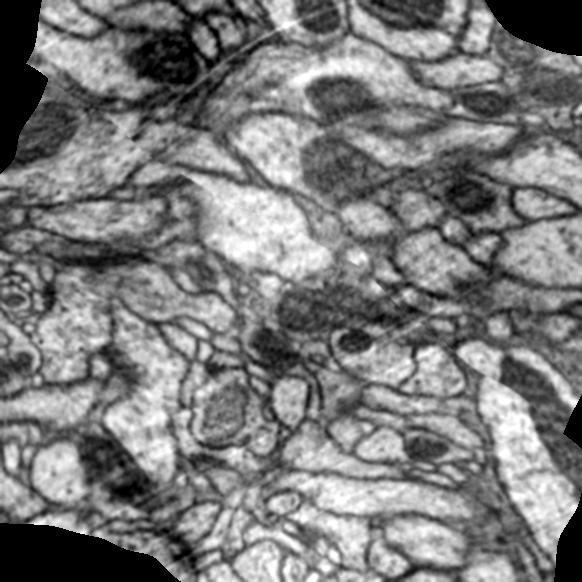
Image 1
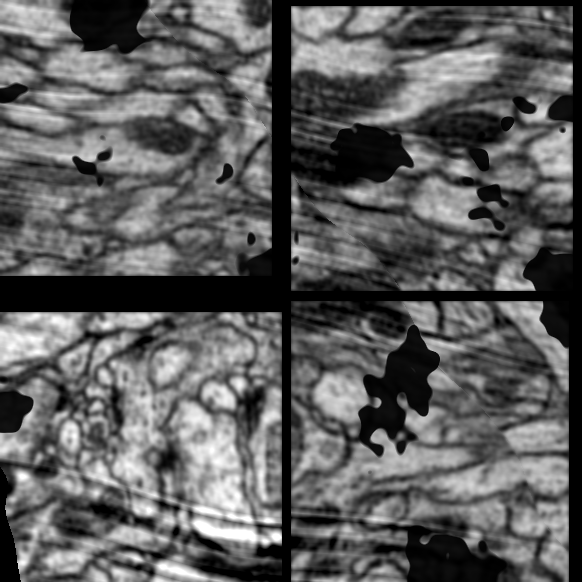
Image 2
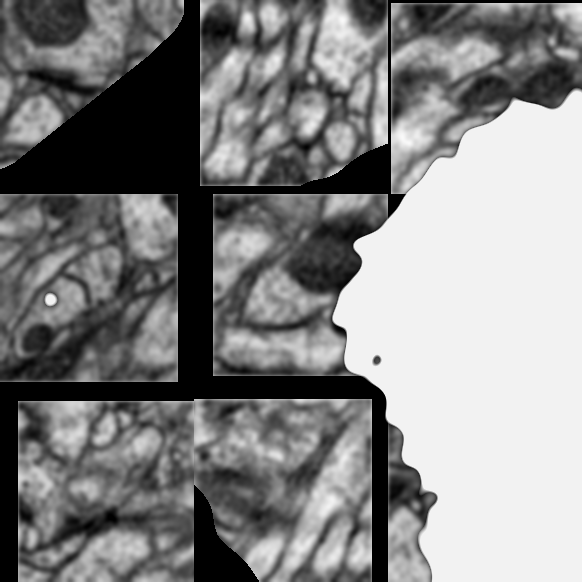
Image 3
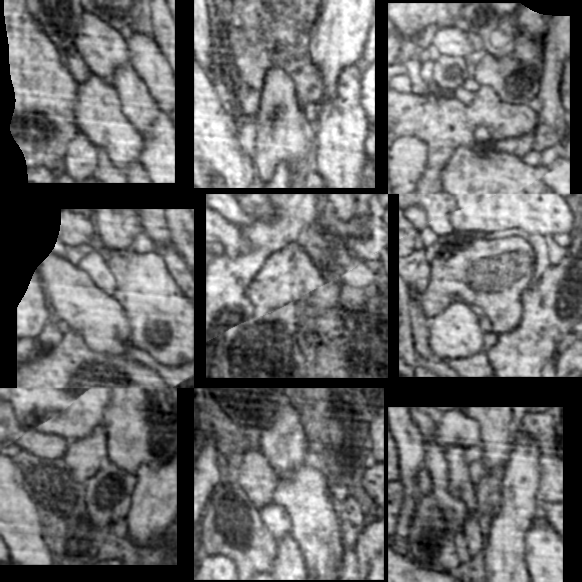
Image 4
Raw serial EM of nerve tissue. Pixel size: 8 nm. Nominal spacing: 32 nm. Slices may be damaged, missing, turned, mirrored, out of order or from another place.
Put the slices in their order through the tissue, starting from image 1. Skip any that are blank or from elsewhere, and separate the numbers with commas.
1, 3, 2, 4

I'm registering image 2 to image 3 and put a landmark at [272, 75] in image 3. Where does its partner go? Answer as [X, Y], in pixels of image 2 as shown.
[169, 68]

